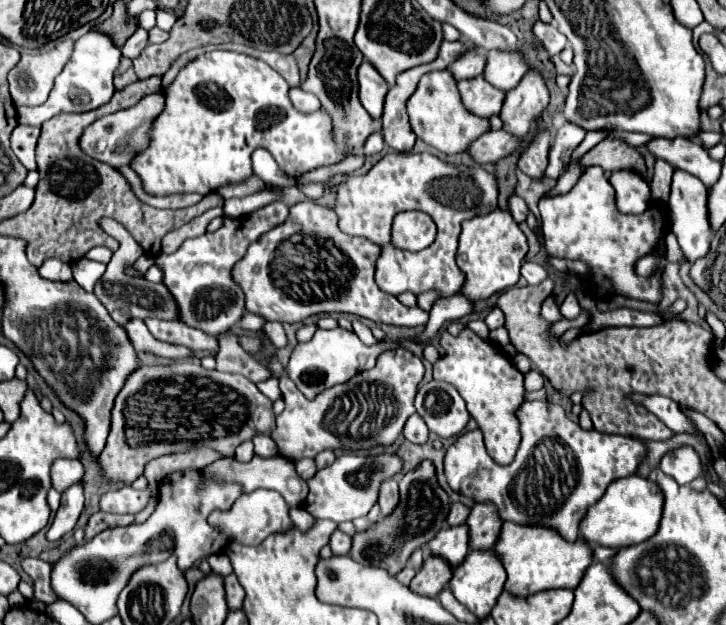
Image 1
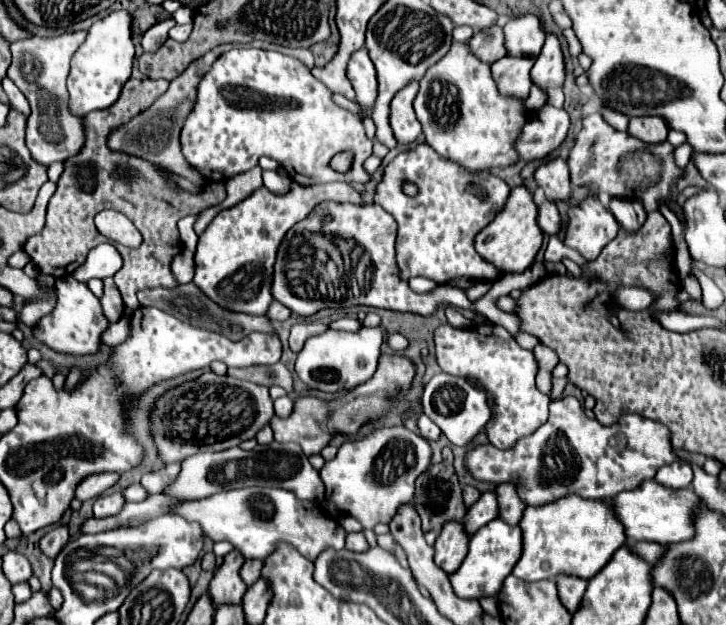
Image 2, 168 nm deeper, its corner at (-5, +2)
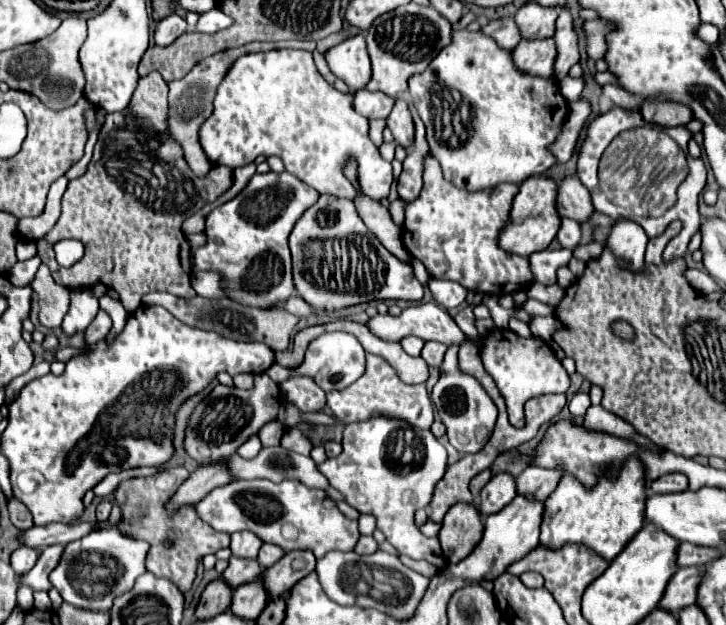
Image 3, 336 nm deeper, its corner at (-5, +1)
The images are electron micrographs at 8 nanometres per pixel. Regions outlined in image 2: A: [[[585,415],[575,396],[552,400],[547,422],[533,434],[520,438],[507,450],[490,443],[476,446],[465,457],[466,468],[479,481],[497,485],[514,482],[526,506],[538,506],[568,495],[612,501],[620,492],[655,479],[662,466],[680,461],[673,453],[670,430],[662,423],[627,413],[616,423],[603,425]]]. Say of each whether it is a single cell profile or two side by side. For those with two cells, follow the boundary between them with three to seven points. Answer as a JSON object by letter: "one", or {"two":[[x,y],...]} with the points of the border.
{"A":"one"}

